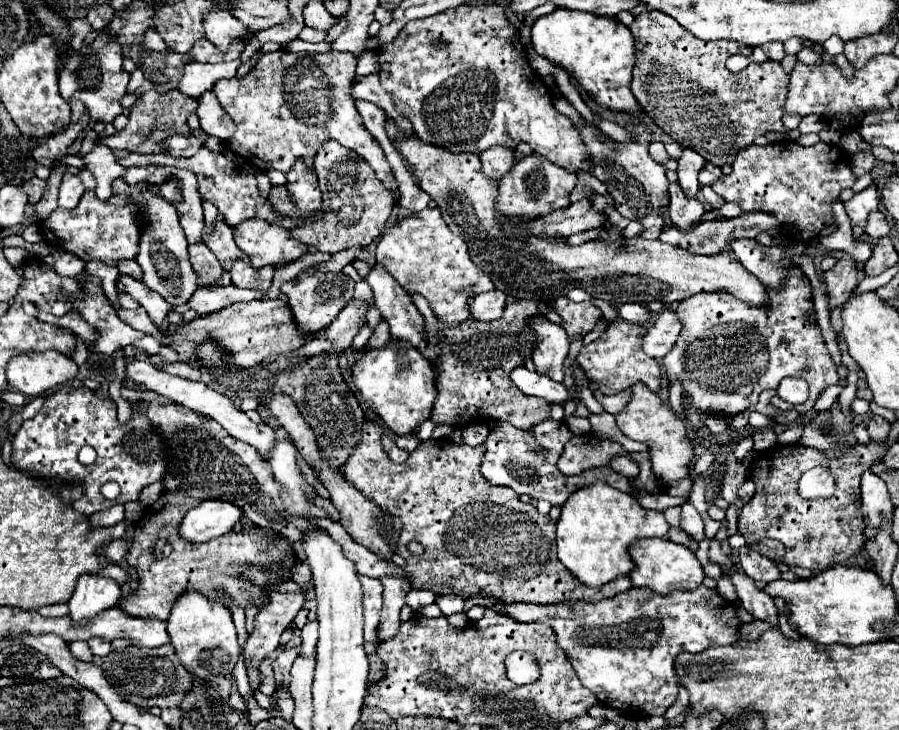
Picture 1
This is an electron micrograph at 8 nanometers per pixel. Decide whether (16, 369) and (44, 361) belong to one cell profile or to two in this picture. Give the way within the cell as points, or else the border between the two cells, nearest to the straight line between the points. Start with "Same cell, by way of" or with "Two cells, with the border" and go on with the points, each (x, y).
Same cell, by way of (30, 370)

